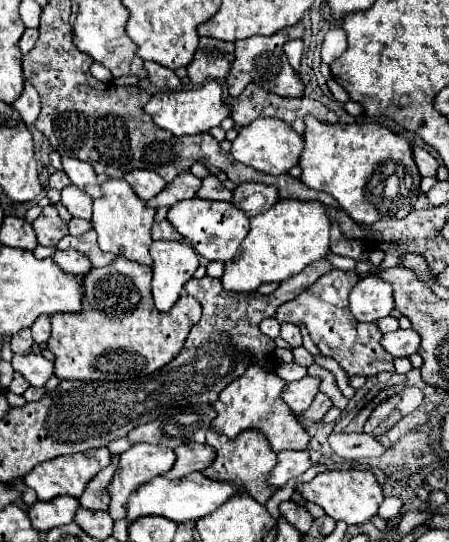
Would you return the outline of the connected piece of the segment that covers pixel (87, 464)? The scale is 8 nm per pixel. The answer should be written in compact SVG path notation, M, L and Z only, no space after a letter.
M99 447L99 449L91 449L85 453L75 453L75 455L61 455L59 459L51 459L47 463L41 463L39 467L35 467L23 481L27 487L35 489L39 501L51 501L57 495L71 495L71 497L81 497L85 485L91 481L91 477L95 473L99 473L103 467L107 467L111 463L111 453L107 451L107 447Z

